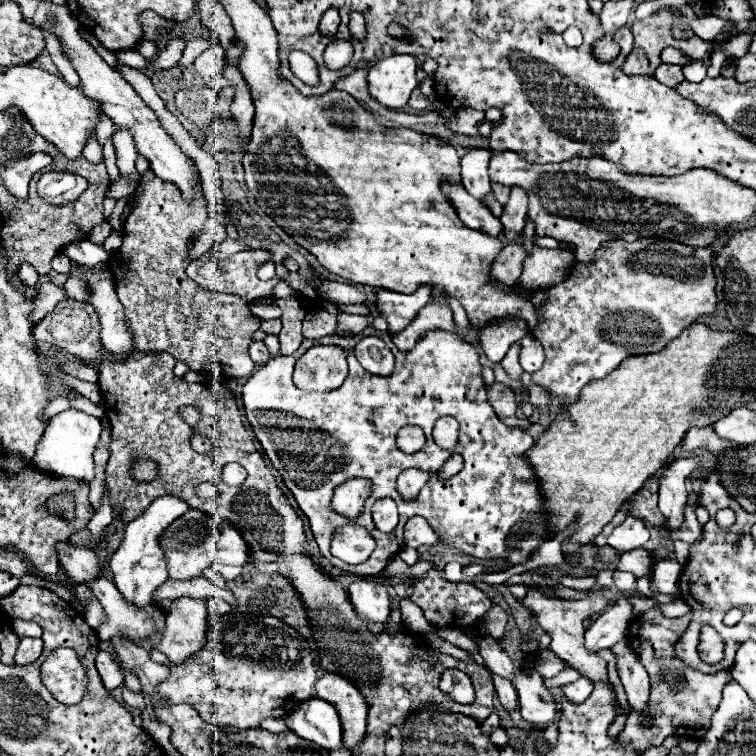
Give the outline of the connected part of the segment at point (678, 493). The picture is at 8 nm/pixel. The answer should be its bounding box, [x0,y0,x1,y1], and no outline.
[660,457,698,529]

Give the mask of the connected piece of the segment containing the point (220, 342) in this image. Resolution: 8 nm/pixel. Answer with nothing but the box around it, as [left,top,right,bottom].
[108,169,260,379]

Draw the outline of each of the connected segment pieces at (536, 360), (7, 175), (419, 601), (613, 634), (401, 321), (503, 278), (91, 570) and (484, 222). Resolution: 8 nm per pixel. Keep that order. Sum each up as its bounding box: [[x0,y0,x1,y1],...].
[[520,335,544,373],[2,153,52,199],[410,575,492,627],[586,597,632,649],[378,285,432,333],[490,243,526,287],[58,543,100,583],[444,183,502,237]]

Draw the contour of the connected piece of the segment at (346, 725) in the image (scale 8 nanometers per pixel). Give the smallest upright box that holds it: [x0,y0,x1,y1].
[316,673,368,749]

